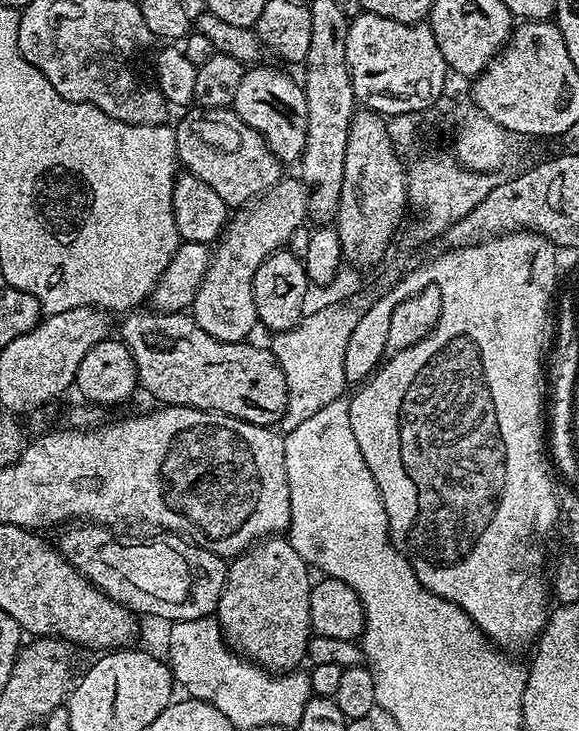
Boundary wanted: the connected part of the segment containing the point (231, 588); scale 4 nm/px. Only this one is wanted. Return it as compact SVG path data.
M265 538L240 553L228 564L228 577L214 613L228 647L270 672L283 674L299 669L308 655L308 640L314 635L310 622L310 590L313 583L310 565L286 538Z

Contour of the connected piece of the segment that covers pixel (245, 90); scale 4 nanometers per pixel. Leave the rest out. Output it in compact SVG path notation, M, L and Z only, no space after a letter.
M252 66L245 71L242 82L238 82L238 90L230 105L232 111L246 122L270 146L272 153L282 162L299 161L302 150L306 146L306 94L303 83L292 76L287 76L280 68L260 68Z

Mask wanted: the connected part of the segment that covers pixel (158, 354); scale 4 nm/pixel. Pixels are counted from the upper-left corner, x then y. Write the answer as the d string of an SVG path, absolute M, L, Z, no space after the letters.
M129 311L123 317L124 325L121 328L119 325L118 336L134 358L139 387L143 391L145 388L154 399L160 400L156 402L164 406L204 408L207 412L221 412L240 420L248 420L252 424L279 425L288 405L288 387L286 374L282 374L282 366L271 347L259 348L253 342L222 342L206 334L206 330L202 330L188 312L144 311Z

